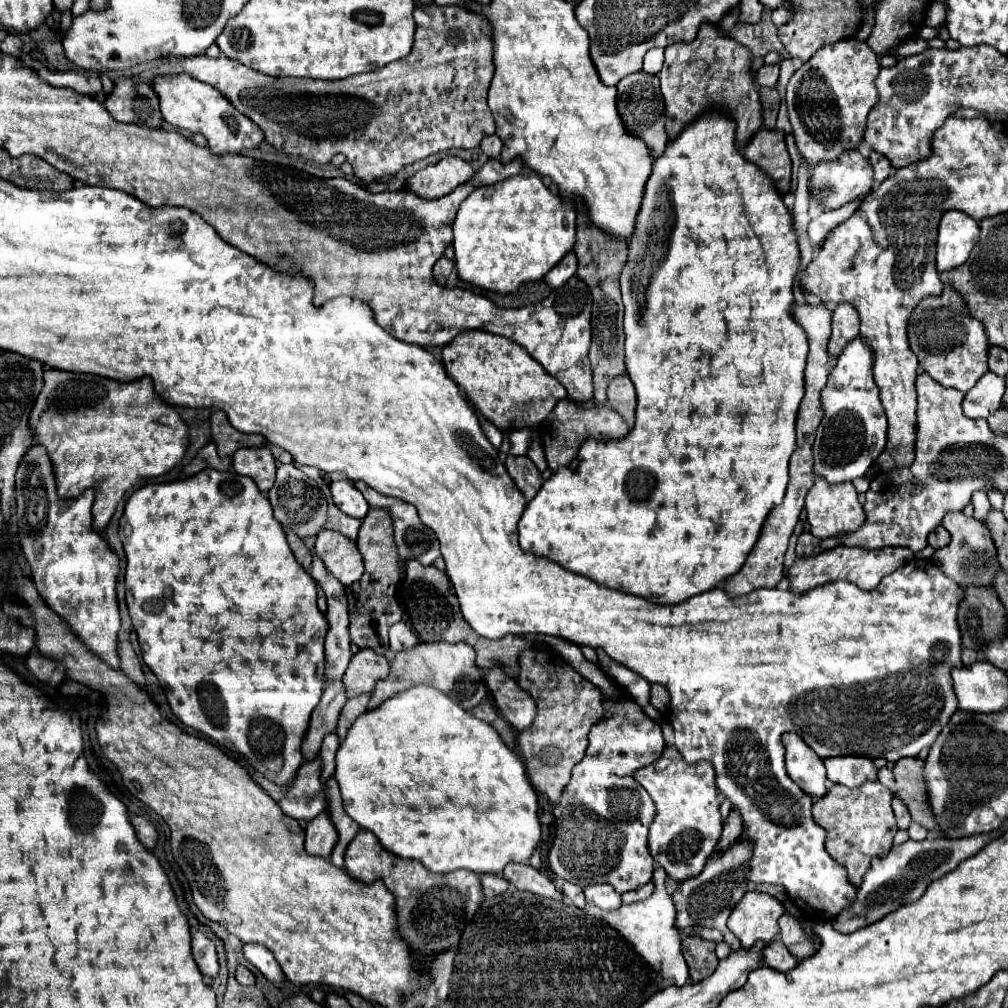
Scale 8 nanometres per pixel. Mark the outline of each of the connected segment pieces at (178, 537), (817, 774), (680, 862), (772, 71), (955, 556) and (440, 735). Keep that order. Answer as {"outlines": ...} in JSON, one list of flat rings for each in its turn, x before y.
{"outlines":[[[204,470,186,480,166,482,166,484,146,484,138,488,126,502,124,516,120,518,120,538,126,554,126,604,130,610,130,618,134,630,138,634,138,642,142,648,142,658,146,666,156,674,160,686,166,690,166,698,172,706,172,712,190,728,206,734,226,750,246,758,250,766,262,772,268,780,278,786,290,786,296,770,302,764,300,742,308,730,308,720,316,704,320,702,324,688,324,636,328,630,328,622,324,614,320,614,316,606,316,582,314,578,300,568,296,562,286,534,280,522,272,514,272,506,268,498,256,488,252,478,240,476,234,470]],[[788,732,782,738,784,738,784,746,786,746,788,776,806,794,822,798,830,788,830,782,826,778,824,762,816,756,816,752,812,748,806,746,806,742,800,736]],[[666,746,662,752,662,762,654,762,634,772,638,784,642,784,654,800,656,814,648,834,648,848,658,866,678,882,684,882,692,876,698,876,714,852,720,832,720,792,714,784,714,768,708,762,686,764,680,758,680,752,674,746]],[[778,64,762,66,762,68,756,72,756,82,758,82,758,86,774,88,776,82,778,82]],[[948,512,942,520,942,526,952,534,952,542,942,550,936,550,932,562,936,562,936,566,960,586,990,586,1000,564,988,528,976,518,966,518,962,512]],[[430,686,408,688,400,694,384,700,378,708,366,710,364,714,360,714,354,720,354,724,348,728,346,738,342,740,342,744,336,752,336,774,334,774,334,778,336,778,340,792,342,792,344,810,352,820,356,820,364,830,372,830,372,834,380,840,384,850,388,850,390,854,396,854,400,858,418,860,430,872,444,874,444,872,466,868,466,870,472,870,476,874,486,874,486,872,500,874,508,862,526,864,528,858,532,856,536,844,540,842,538,796,536,796,536,790,532,788,532,784,526,776,522,760,502,742,502,738,498,736,498,732,490,724,478,720,470,712,464,712,464,708,460,708,448,694,444,694,436,688,430,688]]]}

